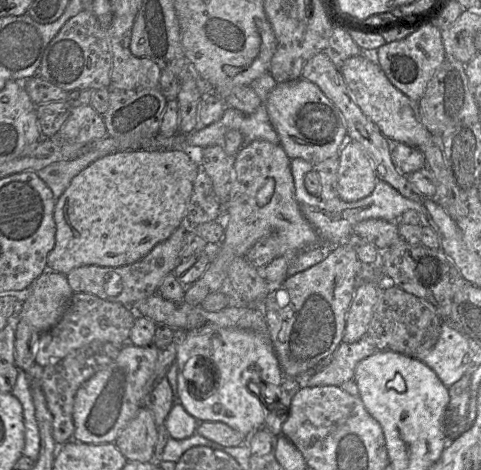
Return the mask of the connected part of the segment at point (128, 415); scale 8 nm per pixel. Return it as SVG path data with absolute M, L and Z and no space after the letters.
M131 343L123 345L116 360L98 371L77 391L73 408L75 430L72 439L86 444L114 443L127 424L147 405L148 396L154 388L154 369L160 353L155 345L138 347Z

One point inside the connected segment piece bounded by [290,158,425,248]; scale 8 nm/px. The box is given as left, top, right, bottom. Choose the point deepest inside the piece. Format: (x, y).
(333, 220)

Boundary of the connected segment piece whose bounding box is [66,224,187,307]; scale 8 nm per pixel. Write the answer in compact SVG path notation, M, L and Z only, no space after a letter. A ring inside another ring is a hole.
M187 224L180 226L168 239L157 244L137 262L121 267L80 266L66 275L67 281L74 293L90 293L109 302L131 307L134 303L157 293L164 277L172 273L179 264L181 261L180 251L186 230Z

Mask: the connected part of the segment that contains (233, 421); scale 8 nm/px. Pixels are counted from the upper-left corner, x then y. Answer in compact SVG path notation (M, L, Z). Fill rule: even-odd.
M204 328L177 332L176 362L178 366L176 401L199 422L223 422L249 438L264 426L266 401L267 403L273 401L274 408L277 407L275 405L277 401L279 403L280 386L285 377L269 340L269 328L268 336L234 328Z

